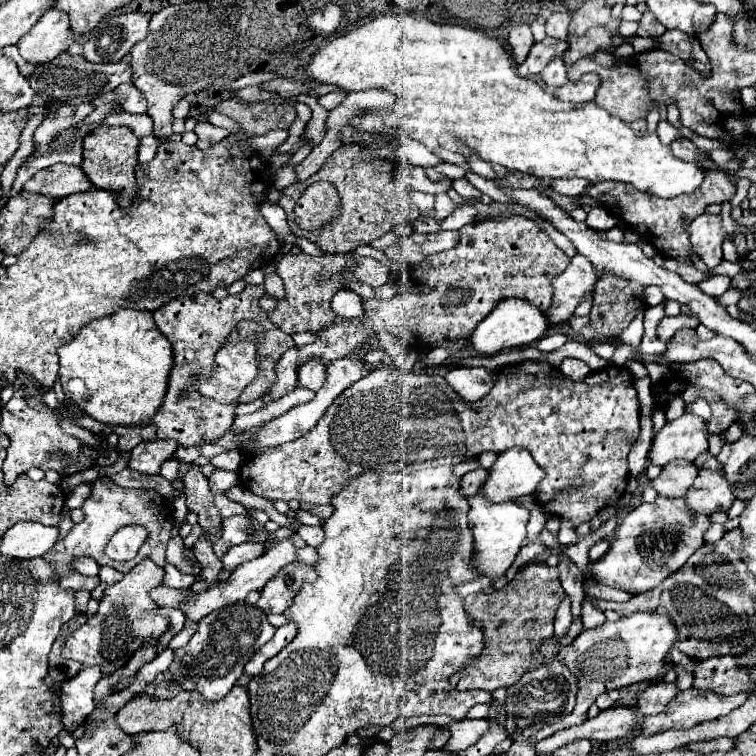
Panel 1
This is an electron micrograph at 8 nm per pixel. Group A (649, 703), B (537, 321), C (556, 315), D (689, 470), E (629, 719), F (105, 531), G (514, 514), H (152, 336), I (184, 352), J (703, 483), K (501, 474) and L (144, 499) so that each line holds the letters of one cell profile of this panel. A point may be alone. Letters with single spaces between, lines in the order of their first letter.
A
B
C
D
E
F L
G
H
I
J
K

